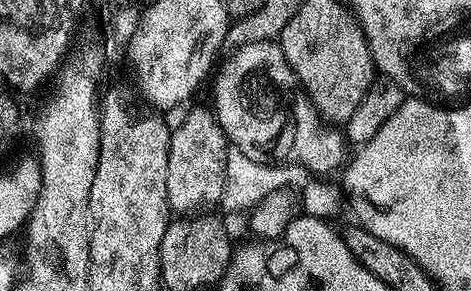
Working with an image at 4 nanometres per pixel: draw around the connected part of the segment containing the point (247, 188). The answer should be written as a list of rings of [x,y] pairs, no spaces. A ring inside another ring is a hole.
[[[228,147],[227,152],[227,181],[224,183],[221,204],[231,212],[246,213],[257,202],[261,202],[265,194],[273,194],[273,190],[291,188],[292,185],[298,193],[301,193],[301,208],[308,216],[331,222],[334,221],[334,216],[345,208],[345,193],[338,183],[322,182],[301,167],[294,168],[276,163],[259,164],[253,158],[245,158],[245,154],[238,148]]]

